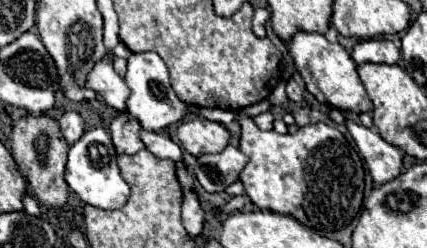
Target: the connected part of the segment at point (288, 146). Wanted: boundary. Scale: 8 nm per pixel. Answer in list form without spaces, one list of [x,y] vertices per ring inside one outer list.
[[[238,120],[242,126],[240,150],[250,158],[240,180],[246,196],[260,208],[288,214],[318,232],[336,232],[348,226],[362,208],[364,166],[360,154],[348,144],[342,132],[318,122],[300,128],[296,134],[262,132],[252,120]]]

